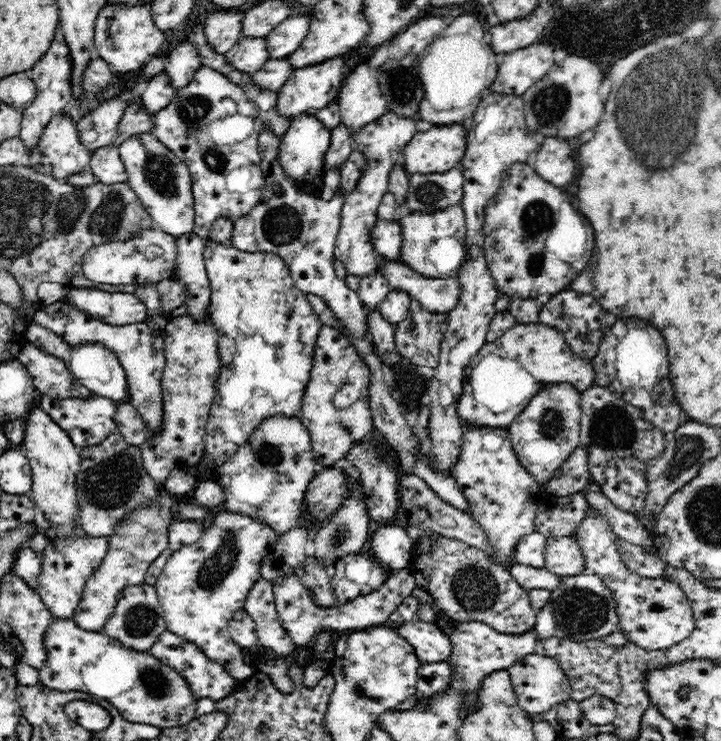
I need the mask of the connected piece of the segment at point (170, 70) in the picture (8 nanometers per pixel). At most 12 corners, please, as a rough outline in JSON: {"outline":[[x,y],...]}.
{"outline":[[184,40],[169,52],[164,71],[175,90],[202,65],[194,43]]}

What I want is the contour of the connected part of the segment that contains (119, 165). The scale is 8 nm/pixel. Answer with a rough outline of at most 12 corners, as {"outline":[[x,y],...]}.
{"outline":[[118,147],[92,151],[88,170],[98,183],[126,183]]}

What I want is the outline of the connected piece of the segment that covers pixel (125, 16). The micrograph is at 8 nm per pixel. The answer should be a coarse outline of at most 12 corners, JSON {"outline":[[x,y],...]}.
{"outline":[[107,2],[93,42],[126,74],[154,58],[167,32],[150,4]]}

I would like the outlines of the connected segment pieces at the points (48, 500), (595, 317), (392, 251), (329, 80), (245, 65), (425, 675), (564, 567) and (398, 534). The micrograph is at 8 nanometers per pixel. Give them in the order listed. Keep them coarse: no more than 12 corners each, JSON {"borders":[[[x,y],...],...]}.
{"borders":[[[39,406],[20,448],[49,536],[74,535],[80,450]],[[571,289],[541,306],[539,322],[591,362],[617,318]],[[378,218],[372,236],[377,253],[403,263],[397,221]],[[343,56],[294,70],[277,114],[295,118],[336,100]],[[241,36],[224,56],[249,75],[270,59],[265,37]],[[447,661],[423,663],[417,672],[421,698],[443,693],[453,677]],[[573,536],[547,538],[545,567],[560,578],[586,571]],[[398,524],[379,527],[370,540],[374,558],[404,569],[414,540]]]}

